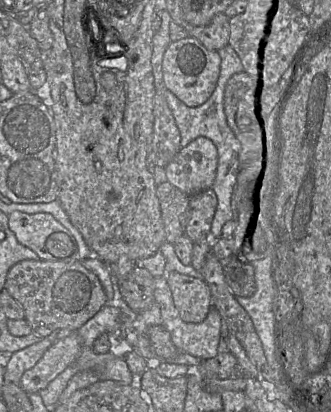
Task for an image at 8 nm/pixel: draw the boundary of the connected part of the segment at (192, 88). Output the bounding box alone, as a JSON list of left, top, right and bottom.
[162,35,221,107]

